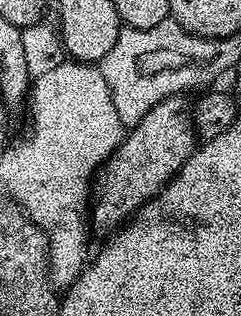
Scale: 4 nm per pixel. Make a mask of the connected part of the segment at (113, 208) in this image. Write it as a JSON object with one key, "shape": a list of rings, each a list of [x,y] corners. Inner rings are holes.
{"shape":[[[176,95],[157,103],[144,115],[141,123],[130,126],[123,142],[103,162],[93,183],[93,204],[89,209],[92,230],[111,235],[138,213],[145,202],[174,179],[197,148],[197,130],[190,112],[183,110],[182,96]]]}

